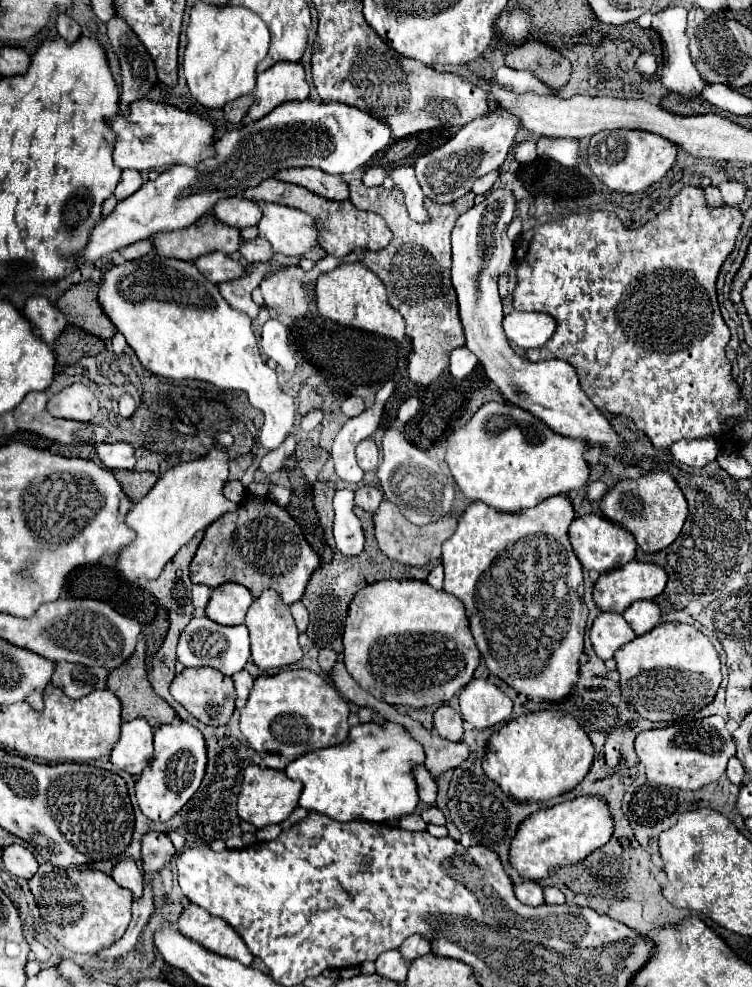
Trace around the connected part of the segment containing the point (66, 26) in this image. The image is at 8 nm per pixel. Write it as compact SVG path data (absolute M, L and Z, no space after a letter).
M58 14L56 28L58 28L58 34L60 34L66 42L74 42L74 40L82 34L80 24L78 24L74 18L70 18L68 14Z

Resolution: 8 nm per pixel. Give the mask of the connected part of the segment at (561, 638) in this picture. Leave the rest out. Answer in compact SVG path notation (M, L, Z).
M556 496L556 498L548 498L544 502L540 502L534 508L516 512L516 514L508 514L508 512L498 512L492 510L490 506L482 504L482 502L474 502L466 508L466 512L462 514L462 518L458 520L458 528L456 532L444 542L442 546L442 566L444 566L444 590L448 590L448 594L460 598L460 602L466 608L466 616L470 622L470 632L474 636L474 642L480 650L480 654L486 660L486 668L498 676L500 680L504 680L510 688L514 688L520 696L528 698L530 702L560 702L564 698L568 698L568 694L572 692L572 688L578 682L578 670L580 670L580 654L584 652L584 630L586 630L586 616L588 616L588 608L582 600L582 564L578 562L572 544L568 540L568 526L574 520L574 510L572 504L566 496Z

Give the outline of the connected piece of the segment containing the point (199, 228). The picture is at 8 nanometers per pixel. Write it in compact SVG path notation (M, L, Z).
M206 212L200 220L196 220L192 226L184 230L160 232L154 234L150 240L158 256L188 260L188 262L194 262L198 256L216 250L230 256L240 248L242 242L240 230L232 226L224 226L210 212Z

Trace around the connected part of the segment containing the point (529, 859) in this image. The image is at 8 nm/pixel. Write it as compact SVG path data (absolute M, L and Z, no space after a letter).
M582 796L558 806L538 810L520 822L512 838L508 860L522 880L540 882L558 866L578 866L594 850L602 848L612 836L612 818L608 806L596 796Z

